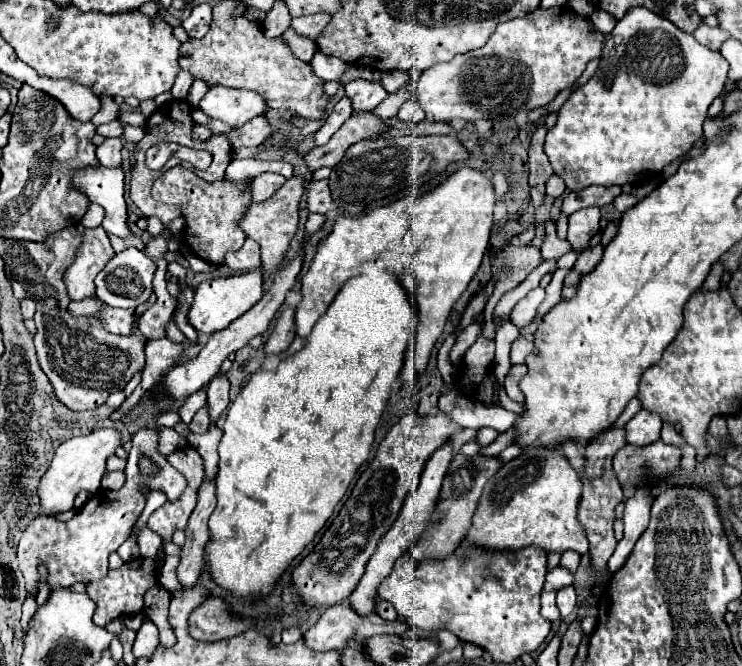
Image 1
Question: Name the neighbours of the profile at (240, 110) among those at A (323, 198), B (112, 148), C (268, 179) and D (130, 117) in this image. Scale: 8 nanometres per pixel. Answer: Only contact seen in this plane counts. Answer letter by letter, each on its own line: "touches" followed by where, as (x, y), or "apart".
A: apart
B: apart
C: apart
D: apart

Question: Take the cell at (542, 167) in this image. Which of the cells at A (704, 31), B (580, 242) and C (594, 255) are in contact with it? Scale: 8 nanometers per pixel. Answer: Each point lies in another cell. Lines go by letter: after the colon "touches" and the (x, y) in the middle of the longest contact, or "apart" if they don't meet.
A: apart
B: apart
C: apart

